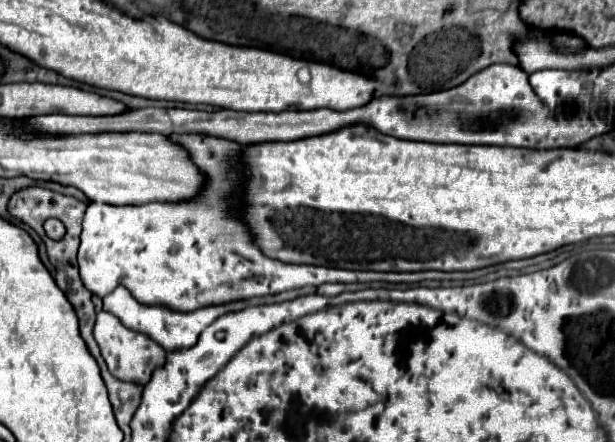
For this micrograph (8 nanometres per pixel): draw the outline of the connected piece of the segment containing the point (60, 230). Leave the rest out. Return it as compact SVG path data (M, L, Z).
M48 219L48 221L44 223L44 231L46 231L46 235L48 235L50 239L62 239L64 233L66 233L64 225L62 225L58 219Z

